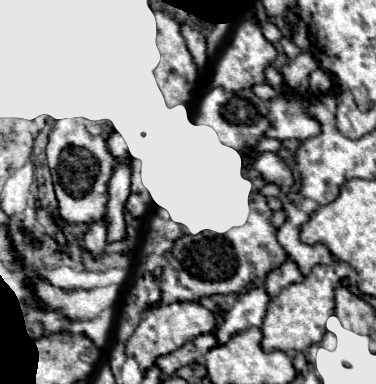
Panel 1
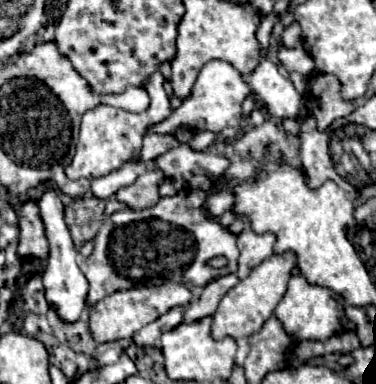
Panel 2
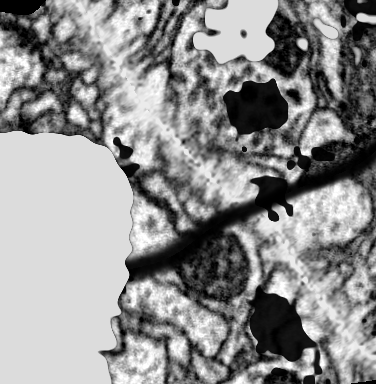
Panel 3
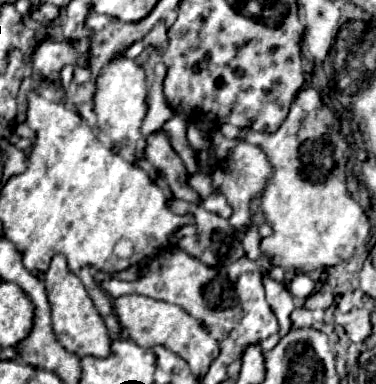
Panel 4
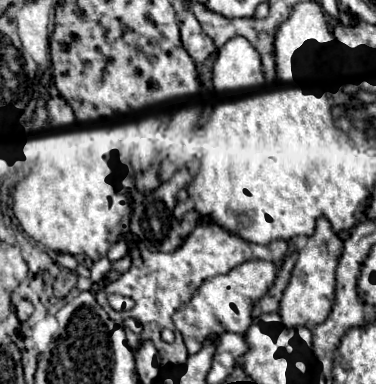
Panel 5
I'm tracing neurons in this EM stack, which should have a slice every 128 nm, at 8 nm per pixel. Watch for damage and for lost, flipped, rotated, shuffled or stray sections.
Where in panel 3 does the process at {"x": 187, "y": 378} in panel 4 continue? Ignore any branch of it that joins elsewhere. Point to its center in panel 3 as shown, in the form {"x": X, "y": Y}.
{"x": 177, "y": 349}

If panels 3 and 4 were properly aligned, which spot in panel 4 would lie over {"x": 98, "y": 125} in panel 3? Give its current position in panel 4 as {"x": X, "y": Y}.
{"x": 97, "y": 104}

